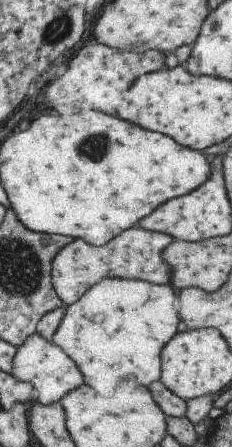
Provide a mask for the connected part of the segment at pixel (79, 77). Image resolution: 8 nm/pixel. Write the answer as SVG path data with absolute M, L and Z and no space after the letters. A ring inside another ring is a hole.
M90 40L81 46L73 59L68 60L67 69L63 75L45 86L44 95L47 95L51 109L55 109L59 115L73 113L73 111L95 110L97 112L99 109L103 113L115 113L123 89L127 89L139 75L161 69L161 65L163 65L163 53L159 51L123 53Z

